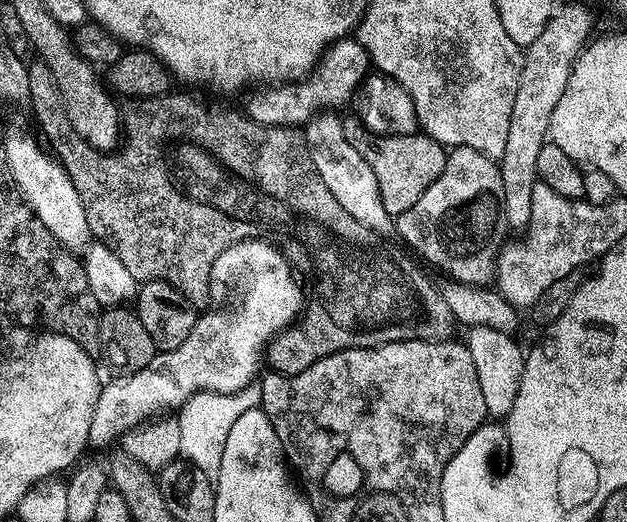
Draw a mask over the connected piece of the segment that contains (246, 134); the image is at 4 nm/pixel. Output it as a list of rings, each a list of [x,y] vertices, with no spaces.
[[[40,59],[30,60],[27,65],[29,74],[27,75],[27,87],[29,96],[27,104],[33,108],[33,117],[37,120],[37,125],[41,128],[40,136],[47,142],[52,156],[61,162],[61,166],[67,171],[67,175],[75,183],[75,191],[79,191],[79,199],[83,199],[83,207],[87,215],[90,234],[98,242],[107,242],[115,255],[119,255],[119,260],[123,262],[123,267],[131,271],[131,275],[139,283],[147,281],[168,281],[177,289],[190,291],[189,289],[204,290],[209,283],[209,272],[227,247],[231,247],[237,241],[248,241],[254,237],[257,239],[268,238],[268,233],[298,233],[305,240],[305,245],[309,248],[309,257],[313,260],[313,265],[317,268],[317,282],[313,285],[313,290],[308,290],[307,300],[303,305],[303,312],[298,320],[294,321],[287,329],[281,330],[272,341],[269,342],[263,357],[267,362],[268,368],[275,373],[284,373],[286,377],[294,377],[296,373],[307,371],[319,359],[327,355],[335,355],[344,349],[376,349],[379,345],[395,343],[396,341],[444,341],[454,336],[455,322],[453,312],[447,307],[444,292],[436,289],[431,282],[425,278],[426,270],[422,268],[416,260],[411,262],[411,269],[414,275],[414,289],[406,295],[385,295],[385,291],[391,291],[391,285],[395,285],[395,277],[403,271],[403,259],[393,259],[389,253],[381,251],[381,243],[377,243],[373,236],[377,234],[374,229],[368,229],[363,222],[355,219],[352,215],[339,205],[335,196],[324,186],[319,171],[315,169],[312,162],[312,155],[309,153],[309,145],[305,141],[305,134],[300,128],[288,125],[264,125],[258,121],[253,121],[244,112],[236,113],[233,109],[220,109],[217,105],[204,105],[197,97],[192,97],[189,93],[177,93],[170,91],[161,97],[138,97],[126,100],[126,105],[120,110],[120,124],[123,126],[123,140],[119,148],[112,152],[101,152],[95,147],[89,146],[71,127],[68,117],[65,114],[59,87],[55,83],[55,75],[45,66],[45,62]]]

